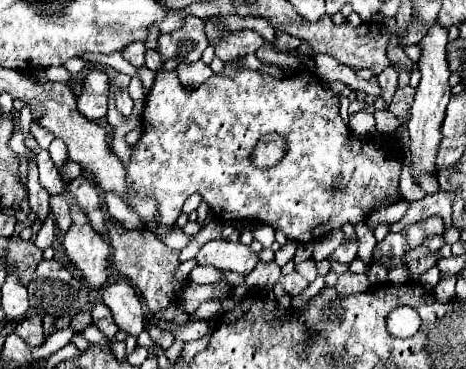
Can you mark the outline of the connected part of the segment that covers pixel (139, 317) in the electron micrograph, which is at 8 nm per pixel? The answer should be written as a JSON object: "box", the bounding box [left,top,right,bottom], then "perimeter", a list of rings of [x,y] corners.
{"box":[103,281,143,335],"perimeter":[[[127,281],[107,285],[103,289],[103,303],[111,309],[115,323],[121,331],[129,335],[139,335],[143,331],[143,309],[135,287]]]}

